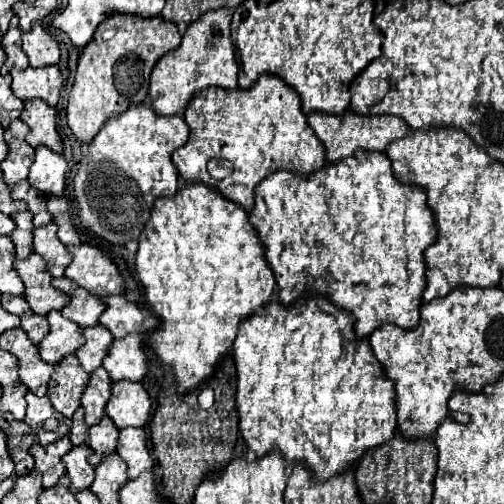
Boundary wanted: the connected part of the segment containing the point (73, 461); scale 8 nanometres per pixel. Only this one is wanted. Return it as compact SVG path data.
M88 445L72 447L70 453L64 455L72 493L80 493L84 489L90 489L90 485L94 481L94 465L90 465L90 461L88 461L90 455L92 455L92 449Z

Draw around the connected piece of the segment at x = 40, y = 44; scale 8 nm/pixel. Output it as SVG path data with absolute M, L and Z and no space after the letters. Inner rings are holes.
M34 25L32 31L22 35L22 47L32 67L56 65L60 59L58 43L40 25Z

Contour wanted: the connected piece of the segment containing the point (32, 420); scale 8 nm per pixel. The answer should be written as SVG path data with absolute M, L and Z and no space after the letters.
M28 393L26 397L28 401L28 413L26 413L26 423L36 429L36 427L42 427L42 423L50 417L54 417L56 409L52 409L52 403L48 401L48 397L36 397L34 393Z

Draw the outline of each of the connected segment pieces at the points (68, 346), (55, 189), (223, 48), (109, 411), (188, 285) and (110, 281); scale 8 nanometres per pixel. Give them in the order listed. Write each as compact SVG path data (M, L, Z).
M52 311L46 317L50 323L50 333L38 345L38 351L44 361L56 365L84 345L84 335L80 333L80 327L74 321L62 317L60 311Z
M46 147L36 149L36 159L30 167L28 181L34 189L44 191L46 195L64 195L68 163L62 155L48 151Z
M228 7L206 11L204 15L200 15L198 21L192 21L186 27L180 47L158 59L150 79L150 99L158 115L182 115L190 97L194 97L194 93L198 93L204 87L238 87L238 65L234 45L230 39L230 19L232 9Z
M118 381L112 385L112 397L106 405L106 415L118 429L144 427L150 419L152 401L142 383Z
M186 183L174 197L158 197L154 201L152 215L150 215L148 223L144 225L144 229L140 233L138 243L140 245L138 245L138 253L136 253L136 271L138 271L138 277L140 277L142 285L144 285L144 289L146 289L146 299L148 299L148 303L152 305L152 309L156 311L156 315L160 319L160 327L150 335L150 343L152 343L156 355L160 357L160 361L170 365L170 369L174 371L176 383L180 385L178 393L184 393L184 389L194 389L196 385L200 385L200 381L204 381L204 377L208 377L208 373L212 373L212 365L216 365L216 361L232 347L240 321L244 317L252 315L264 303L274 299L274 293L276 293L274 273L272 273L272 269L270 269L270 265L266 261L264 245L260 243L256 229L248 221L248 213L240 205L236 205L234 201L226 199L220 191L216 191L214 187L208 187L204 183Z
M70 245L72 263L66 269L66 277L76 281L80 287L96 293L98 297L122 295L124 293L124 277L118 267L106 257L98 247L92 245Z

